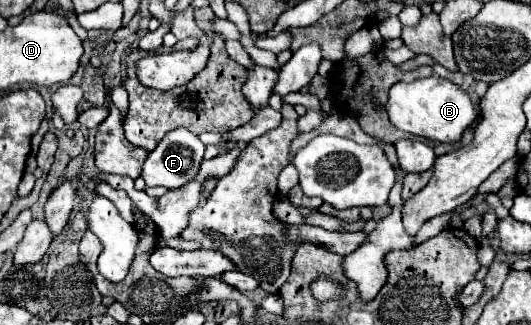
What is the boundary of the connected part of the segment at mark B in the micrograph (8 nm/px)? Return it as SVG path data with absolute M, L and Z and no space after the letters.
M438 75L416 79L412 83L396 83L390 87L388 95L386 111L396 129L440 143L460 141L462 133L480 117L480 107L470 99L470 95L456 83Z

